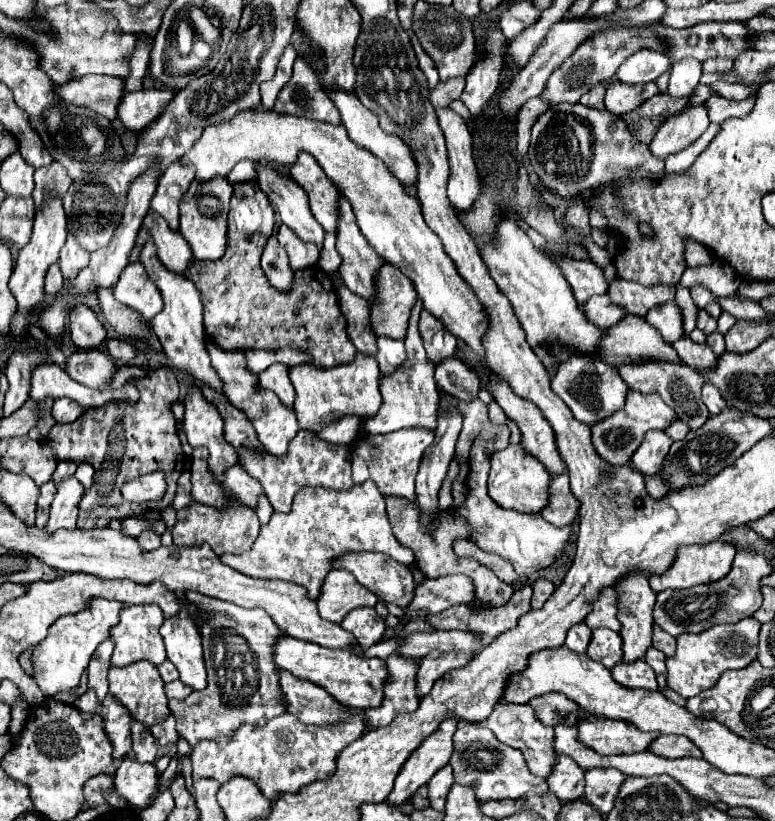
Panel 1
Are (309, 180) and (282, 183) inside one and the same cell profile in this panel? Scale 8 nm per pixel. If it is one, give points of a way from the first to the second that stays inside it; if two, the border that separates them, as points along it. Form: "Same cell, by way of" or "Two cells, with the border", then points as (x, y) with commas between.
Two cells, with the border (291, 176), (304, 189), (304, 192), (308, 195), (309, 209), (312, 211), (313, 217), (324, 227), (325, 233)

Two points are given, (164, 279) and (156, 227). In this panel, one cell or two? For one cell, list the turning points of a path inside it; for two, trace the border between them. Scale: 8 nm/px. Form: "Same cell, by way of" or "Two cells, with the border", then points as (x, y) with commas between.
Two cells, with the border (139, 261), (141, 245), (145, 243), (145, 239), (151, 238), (156, 245), (156, 252), (160, 262), (168, 270), (179, 274), (181, 277), (185, 277)

